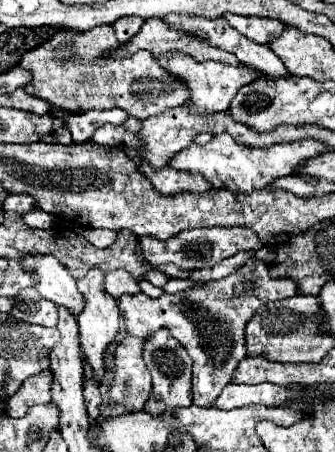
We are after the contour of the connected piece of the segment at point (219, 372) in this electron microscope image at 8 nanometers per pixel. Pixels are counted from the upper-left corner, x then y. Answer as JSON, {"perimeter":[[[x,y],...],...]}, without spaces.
{"perimeter":[[[251,256],[231,276],[199,284],[187,292],[163,294],[149,298],[143,292],[133,296],[121,296],[119,306],[125,318],[125,328],[131,336],[151,336],[159,328],[171,330],[171,334],[187,348],[193,358],[193,404],[213,406],[221,390],[229,384],[237,364],[247,356],[245,352],[245,324],[257,310],[273,300],[297,296],[299,288],[295,280],[271,278],[269,266],[263,260]]]}

